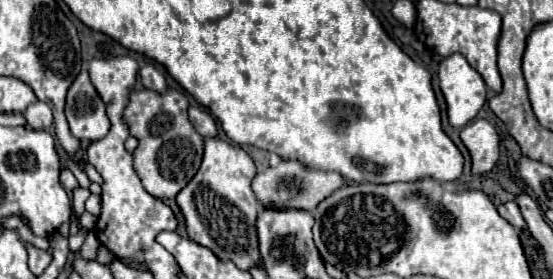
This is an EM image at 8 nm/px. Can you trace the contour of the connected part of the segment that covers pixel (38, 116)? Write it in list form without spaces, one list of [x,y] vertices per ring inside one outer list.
[[[33,102],[33,104],[25,110],[25,118],[27,118],[27,124],[29,124],[31,128],[37,128],[37,130],[47,130],[47,128],[51,128],[51,124],[53,124],[51,108],[49,108],[45,102]]]

